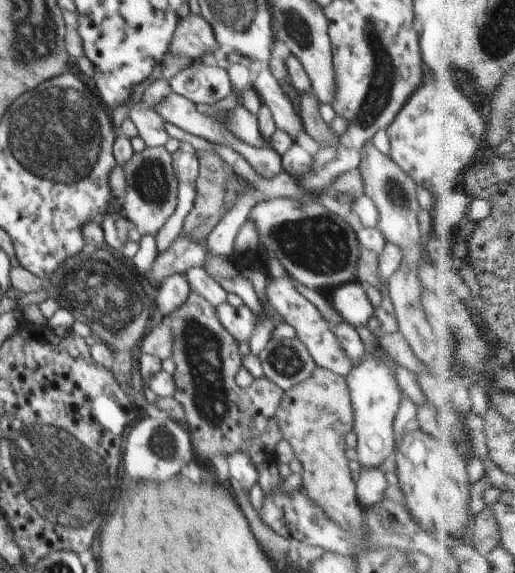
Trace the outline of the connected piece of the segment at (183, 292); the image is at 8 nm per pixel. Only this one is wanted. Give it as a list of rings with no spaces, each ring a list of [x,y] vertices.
[[[173,274],[168,277],[162,284],[159,285],[158,295],[156,295],[156,309],[155,318],[168,318],[168,315],[172,314],[174,310],[180,308],[189,297],[191,291],[190,285],[188,284],[187,277],[184,274]]]

